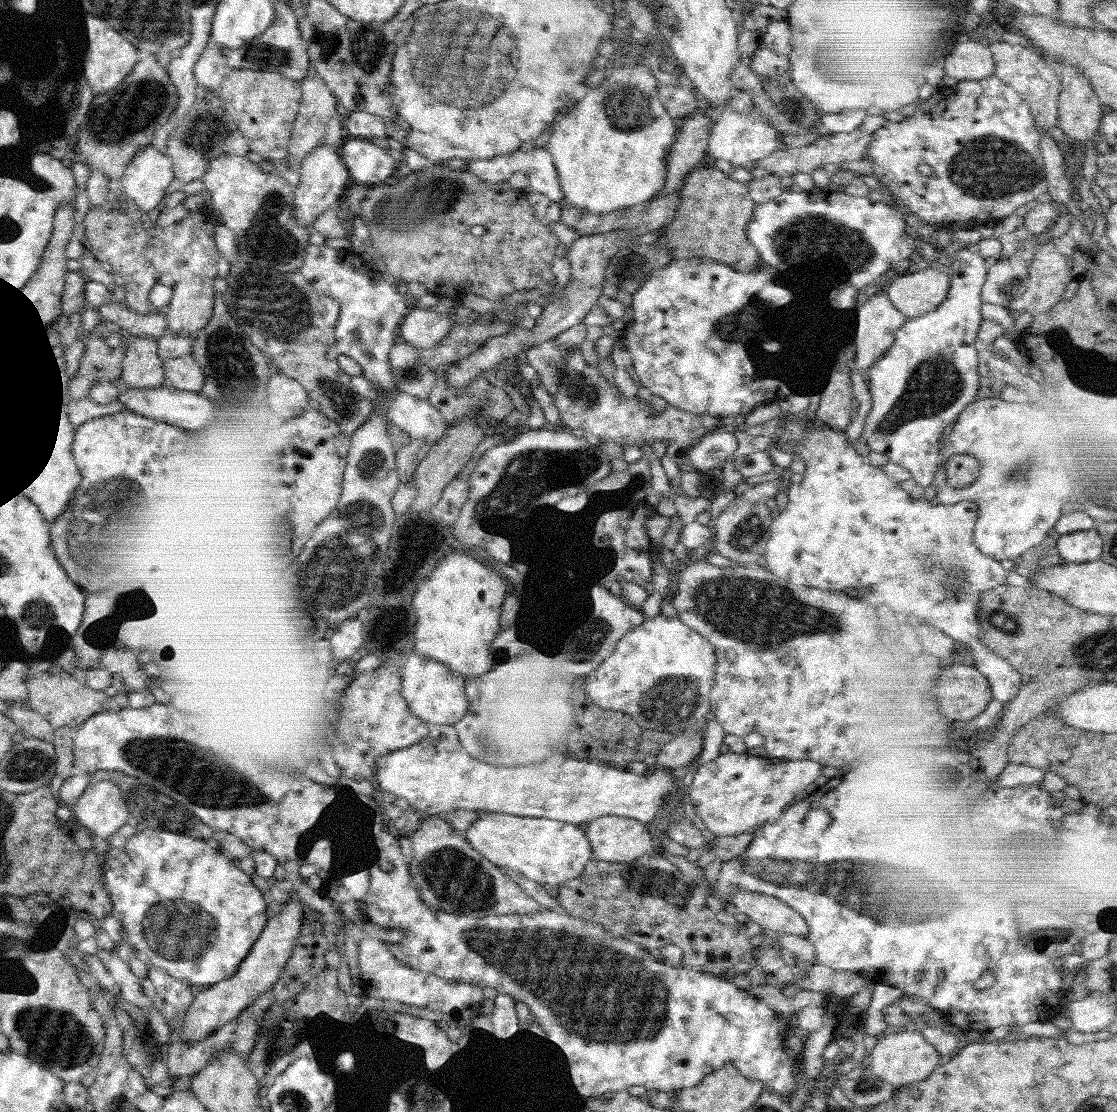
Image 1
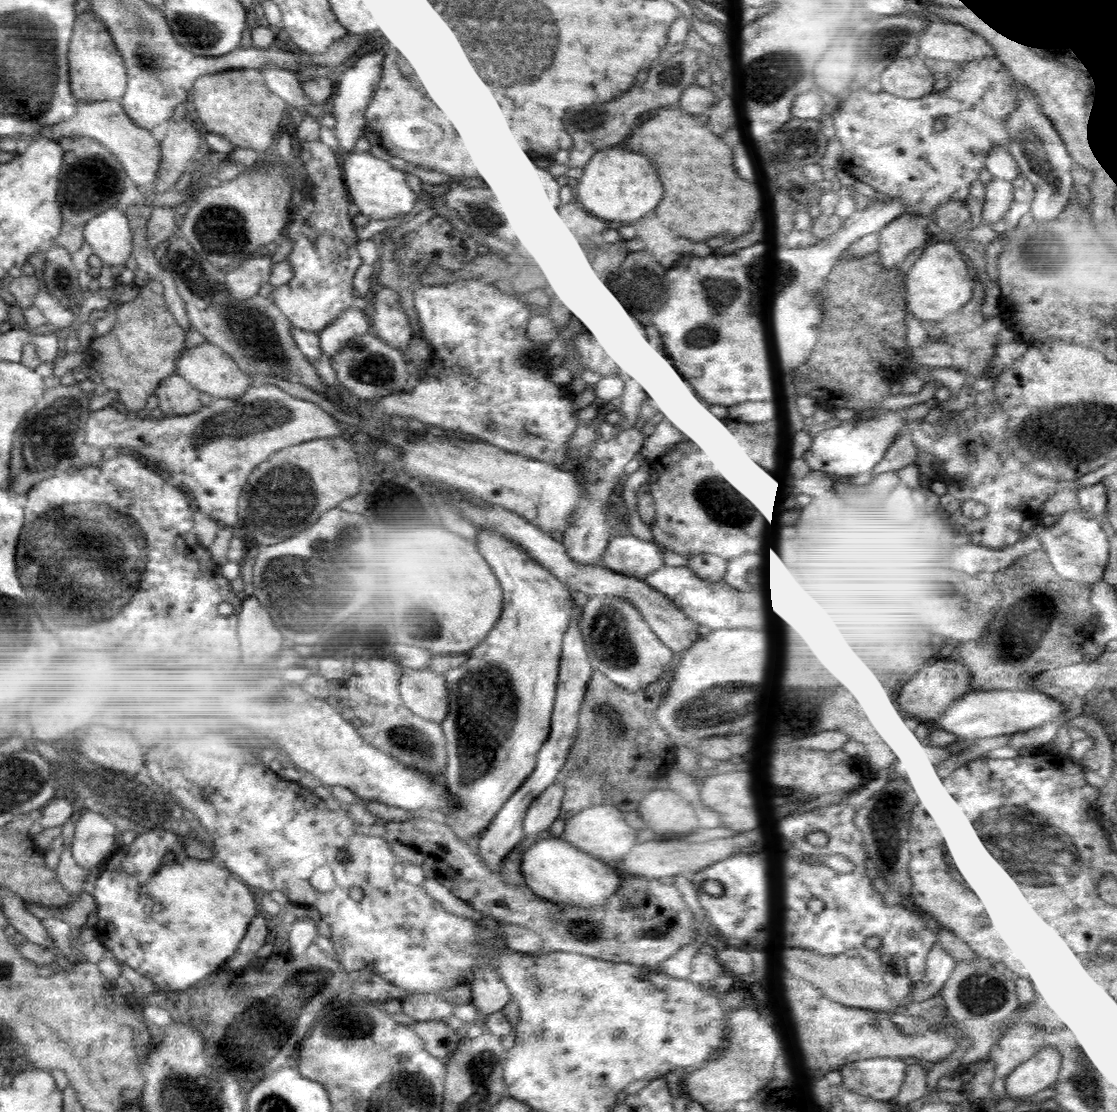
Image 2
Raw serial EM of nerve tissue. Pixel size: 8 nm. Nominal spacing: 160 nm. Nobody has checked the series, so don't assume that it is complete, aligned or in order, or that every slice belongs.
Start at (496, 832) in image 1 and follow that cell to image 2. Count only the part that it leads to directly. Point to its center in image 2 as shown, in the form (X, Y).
(570, 878)

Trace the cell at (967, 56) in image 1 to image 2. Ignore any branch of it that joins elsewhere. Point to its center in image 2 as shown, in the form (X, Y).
(943, 40)

